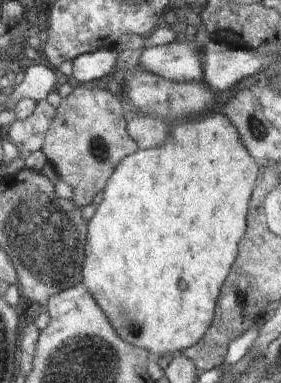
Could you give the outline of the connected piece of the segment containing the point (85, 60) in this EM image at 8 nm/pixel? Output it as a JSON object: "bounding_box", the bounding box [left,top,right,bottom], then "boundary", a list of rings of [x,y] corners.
{"bounding_box":[72,49,118,82],"boundary":[[[101,49],[92,53],[78,56],[74,62],[72,76],[78,82],[94,82],[116,68],[118,49]]]}

